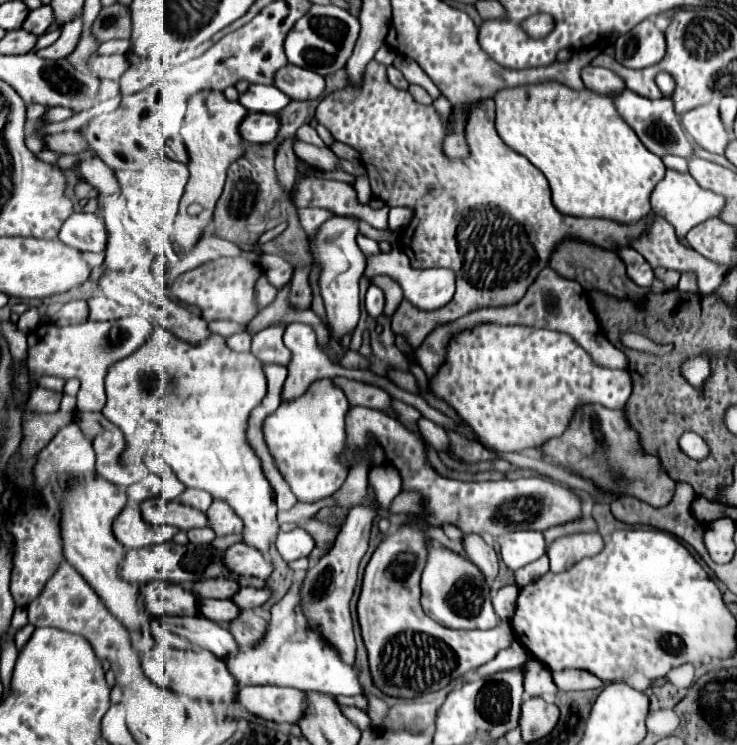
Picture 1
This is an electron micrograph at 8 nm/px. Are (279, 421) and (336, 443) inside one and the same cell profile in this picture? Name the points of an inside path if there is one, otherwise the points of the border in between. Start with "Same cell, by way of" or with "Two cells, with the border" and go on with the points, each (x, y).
Same cell, by way of (319, 432)

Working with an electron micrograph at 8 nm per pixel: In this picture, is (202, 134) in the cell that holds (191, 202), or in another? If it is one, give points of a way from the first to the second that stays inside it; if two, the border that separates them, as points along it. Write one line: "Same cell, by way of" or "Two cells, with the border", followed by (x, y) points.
Same cell, by way of (206, 167)

